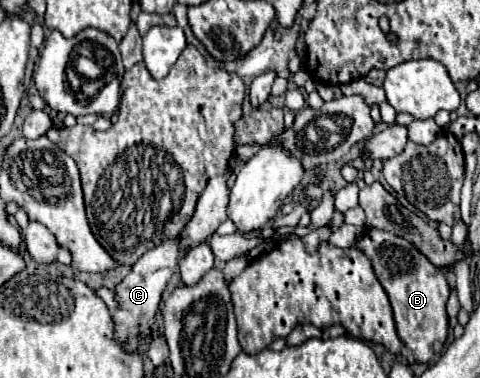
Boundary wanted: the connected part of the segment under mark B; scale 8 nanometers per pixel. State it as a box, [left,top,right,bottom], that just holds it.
[354,228,450,362]

